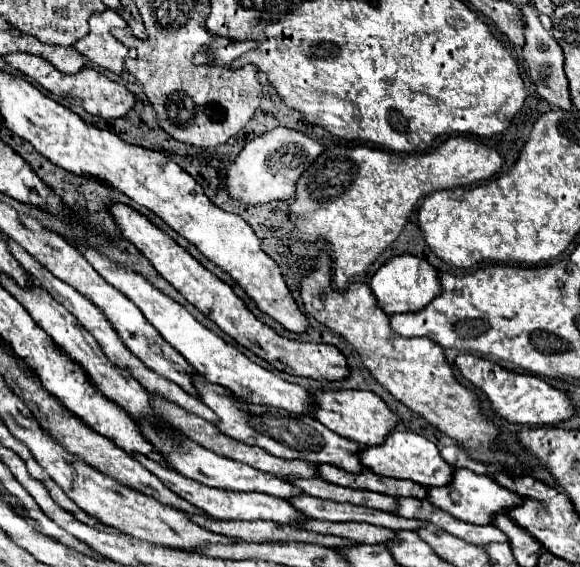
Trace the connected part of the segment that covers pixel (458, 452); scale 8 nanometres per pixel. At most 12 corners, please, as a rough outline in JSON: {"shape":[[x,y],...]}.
{"shape":[[459,444],[443,448],[441,456],[453,468],[485,474],[487,464],[473,460]]}

